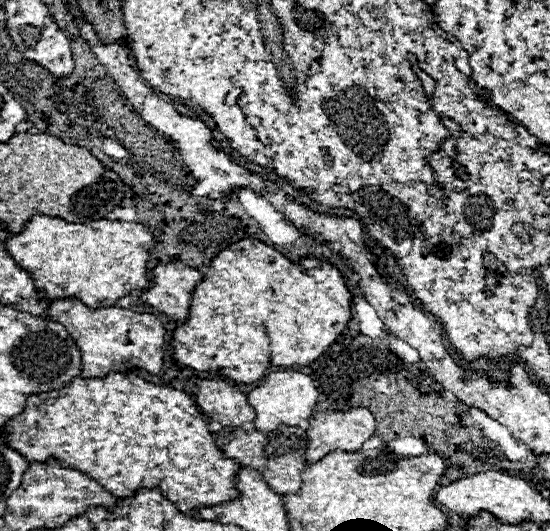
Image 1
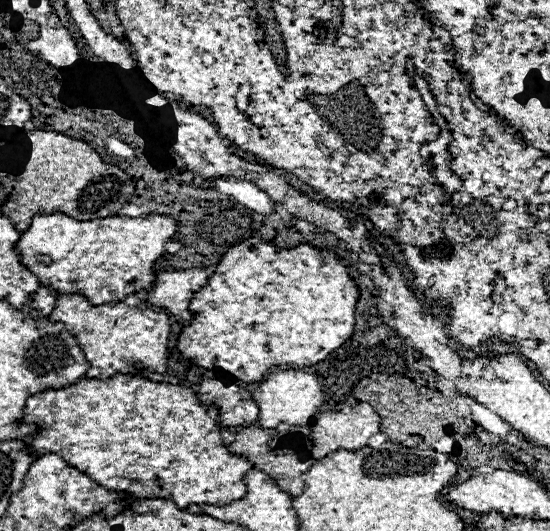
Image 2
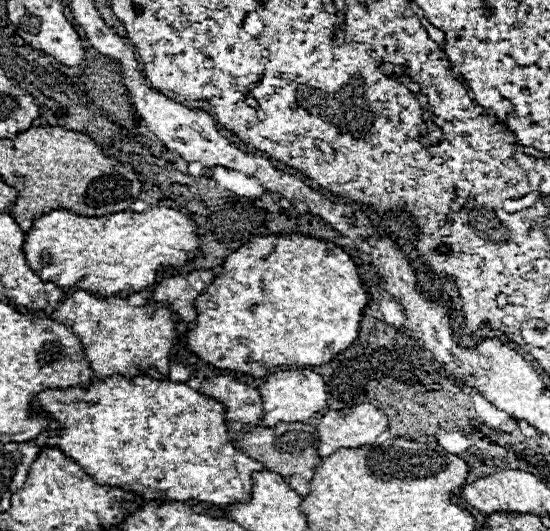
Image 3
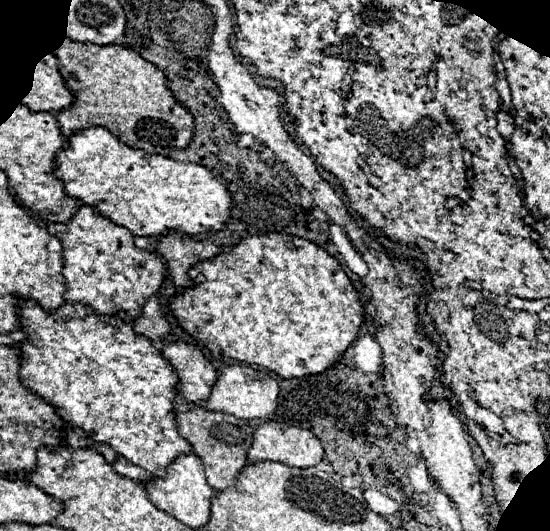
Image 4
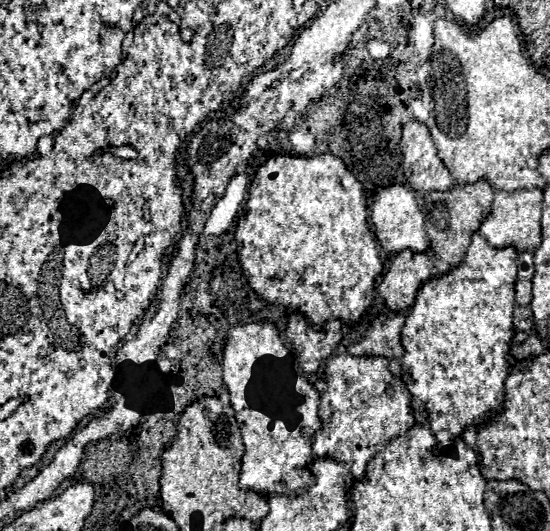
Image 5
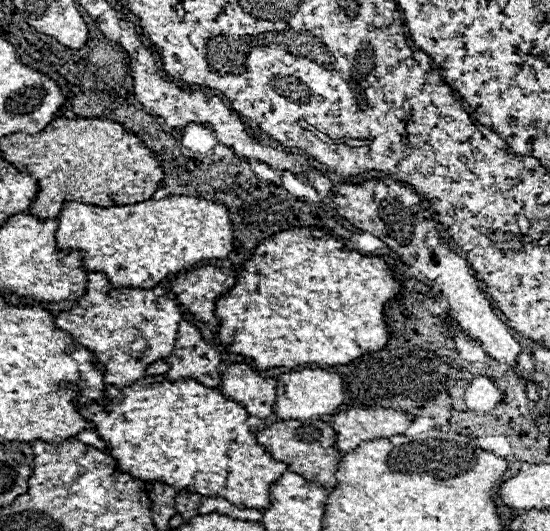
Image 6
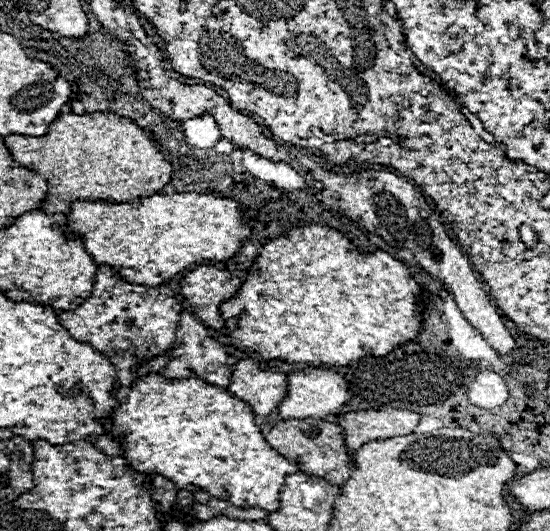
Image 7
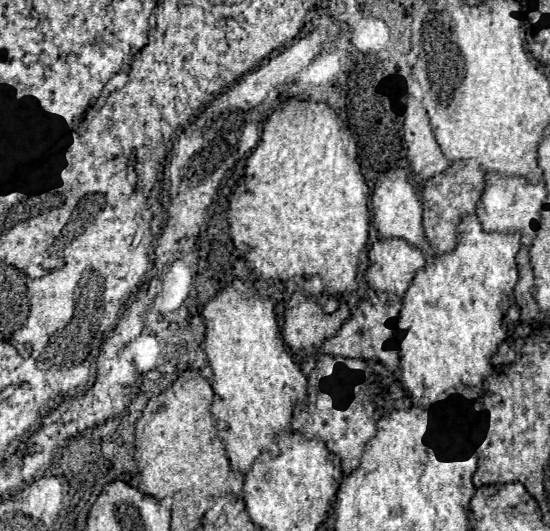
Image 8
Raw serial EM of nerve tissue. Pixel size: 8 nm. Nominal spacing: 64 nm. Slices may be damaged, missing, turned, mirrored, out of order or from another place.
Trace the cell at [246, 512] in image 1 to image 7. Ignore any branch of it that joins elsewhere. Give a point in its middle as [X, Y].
[306, 504]

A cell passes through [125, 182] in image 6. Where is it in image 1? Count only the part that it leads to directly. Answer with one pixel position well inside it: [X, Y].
[33, 174]

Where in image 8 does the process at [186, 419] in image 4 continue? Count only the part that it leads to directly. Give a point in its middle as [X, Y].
[448, 196]

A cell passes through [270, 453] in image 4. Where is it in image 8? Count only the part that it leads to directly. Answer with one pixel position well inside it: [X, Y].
[427, 158]

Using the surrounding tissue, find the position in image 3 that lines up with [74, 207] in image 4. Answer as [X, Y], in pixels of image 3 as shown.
[67, 291]

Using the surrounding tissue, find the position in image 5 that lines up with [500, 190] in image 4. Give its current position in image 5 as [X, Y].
[94, 111]

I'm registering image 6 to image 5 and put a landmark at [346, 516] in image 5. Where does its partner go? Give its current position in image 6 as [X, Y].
[17, 301]

